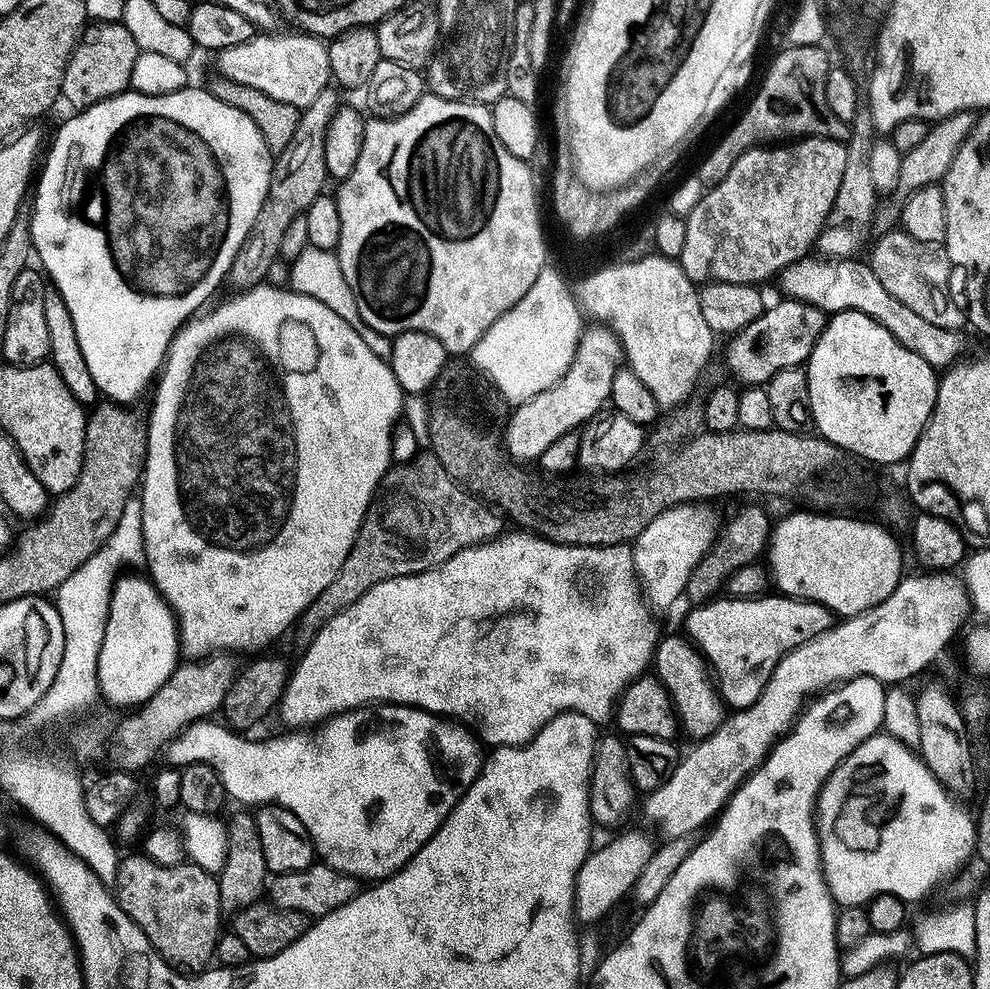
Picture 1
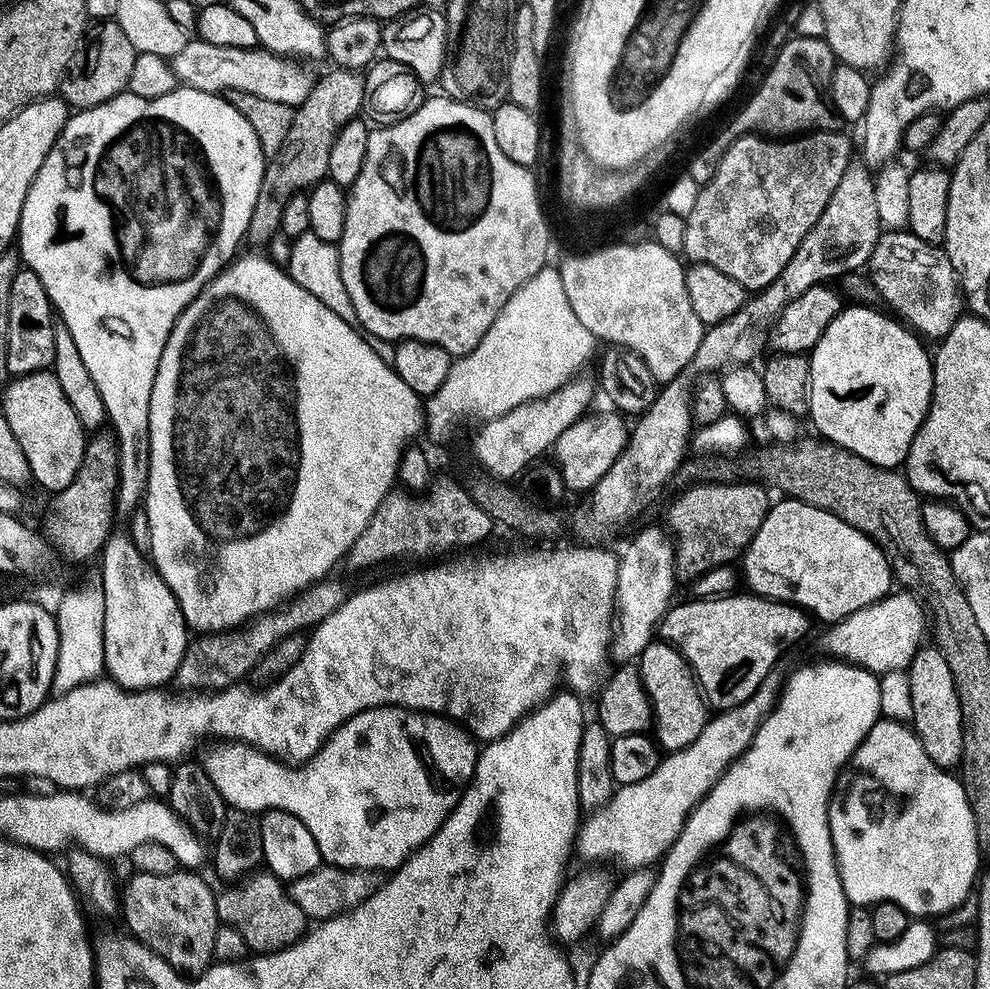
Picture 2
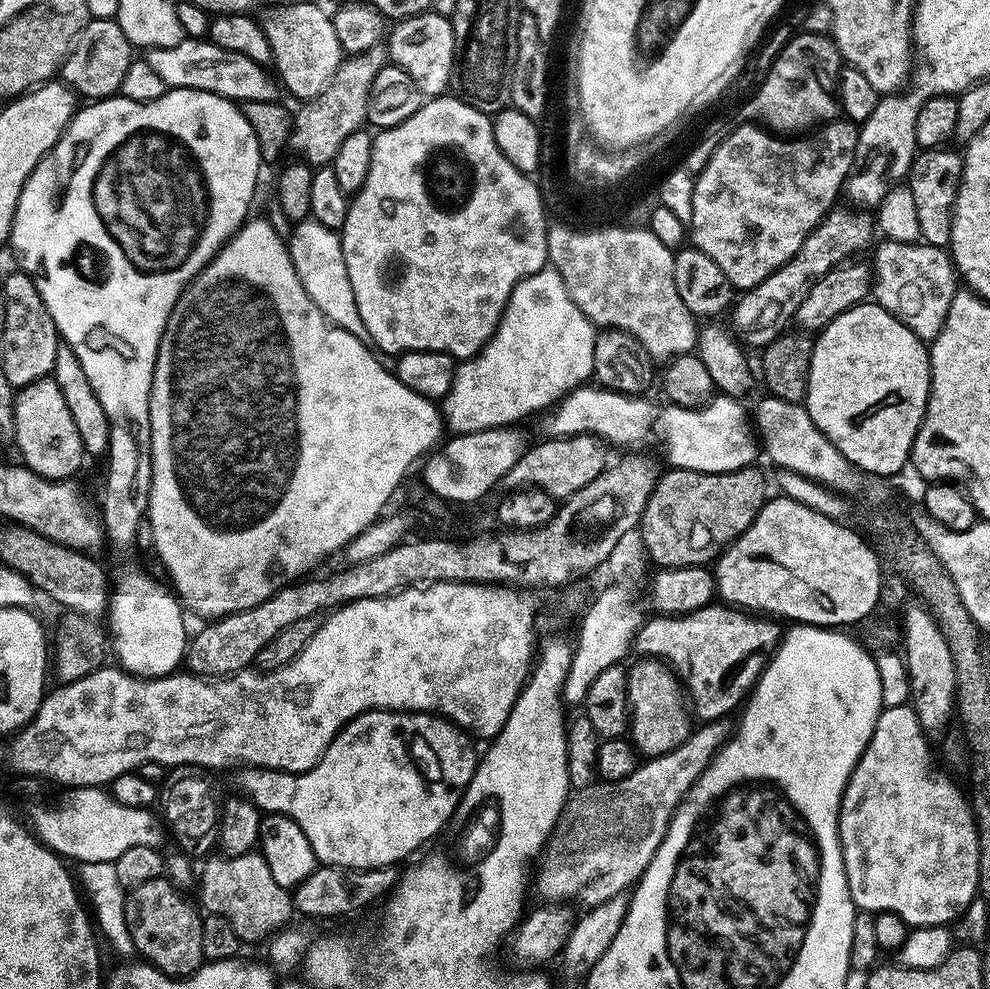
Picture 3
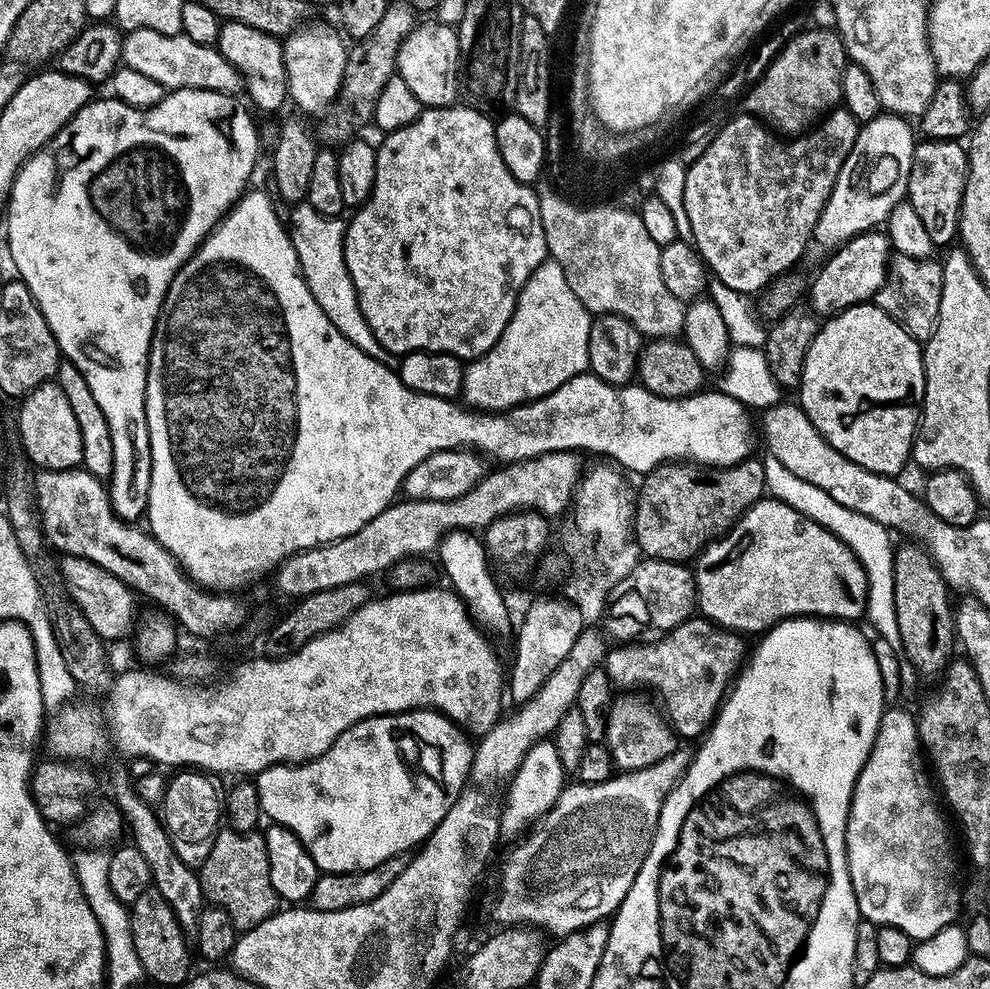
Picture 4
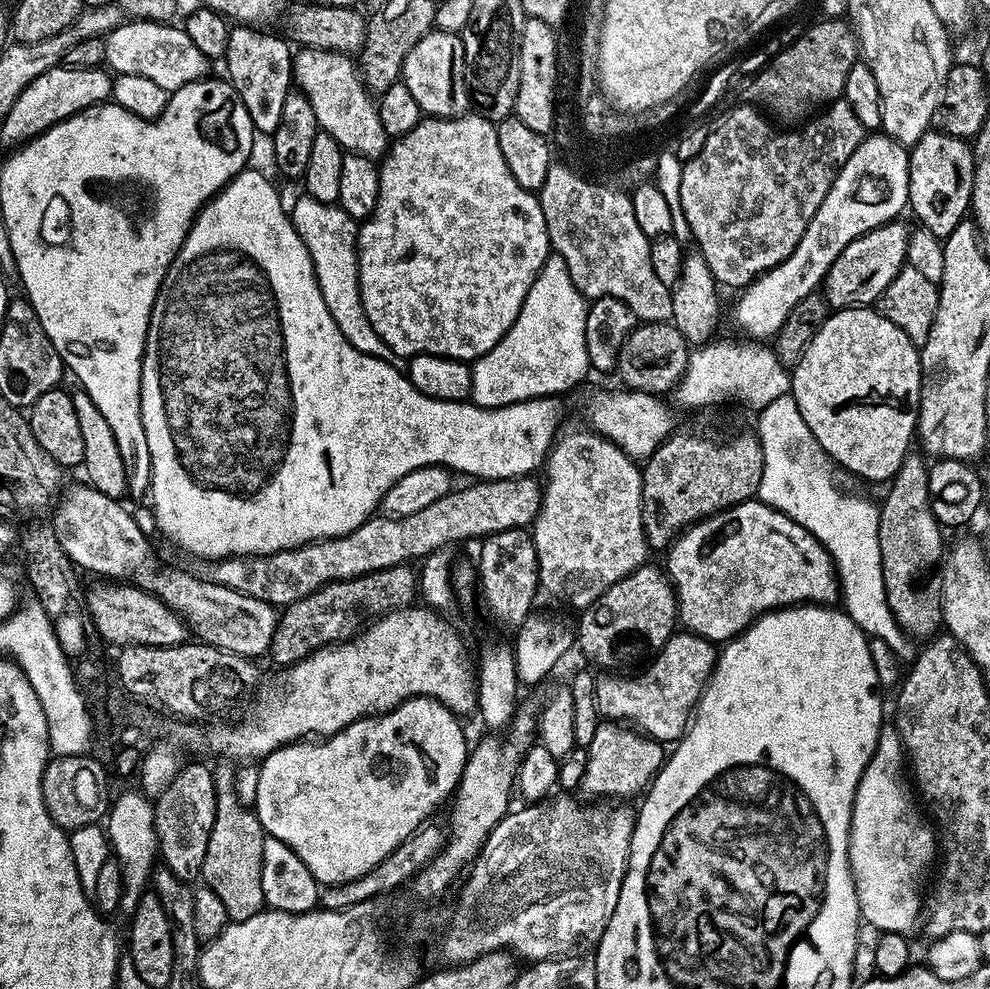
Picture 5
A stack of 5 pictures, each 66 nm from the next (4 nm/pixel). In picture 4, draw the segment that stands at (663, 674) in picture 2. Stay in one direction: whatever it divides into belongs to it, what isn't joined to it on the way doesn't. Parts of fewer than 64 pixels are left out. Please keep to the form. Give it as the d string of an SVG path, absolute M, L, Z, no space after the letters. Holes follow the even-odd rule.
M624 696L611 705L606 729L606 747L610 753L611 761L617 764L617 769L625 772L637 772L646 766L654 766L662 762L670 754L678 751L678 737L675 728L668 723L667 719L648 700L643 700L640 696Z

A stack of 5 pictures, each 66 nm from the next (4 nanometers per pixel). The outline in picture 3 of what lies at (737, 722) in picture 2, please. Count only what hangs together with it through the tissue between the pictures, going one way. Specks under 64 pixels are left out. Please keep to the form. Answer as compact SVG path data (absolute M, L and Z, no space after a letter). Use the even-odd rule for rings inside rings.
M710 720L701 723L688 737L686 742L682 742L682 746L678 746L674 750L670 750L670 754L662 754L661 756L653 756L645 759L635 770L634 774L630 774L624 780L605 783L604 788L599 786L593 787L591 791L584 790L579 794L573 795L568 803L564 806L564 812L558 818L556 829L552 831L548 838L548 843L545 844L542 855L539 857L538 865L540 864L540 892L545 896L545 901L548 902L572 902L568 900L577 900L583 906L593 906L606 902L610 898L620 893L627 893L639 881L640 875L646 870L646 866L654 858L654 854L658 850L658 846L662 842L662 838L666 834L669 822L672 821L672 815L675 814L676 808L684 801L684 795L689 792L694 786L694 782L708 769L708 763L716 757L716 753L724 743L730 739L730 728L727 728L727 723L724 720Z

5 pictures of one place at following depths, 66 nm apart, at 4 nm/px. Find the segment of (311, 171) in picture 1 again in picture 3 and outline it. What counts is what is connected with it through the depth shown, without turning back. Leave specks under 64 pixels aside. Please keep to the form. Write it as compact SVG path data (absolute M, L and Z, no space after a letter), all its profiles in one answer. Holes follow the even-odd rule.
M383 43L370 46L365 52L349 55L341 59L338 70L330 82L312 100L303 101L300 109L295 109L292 118L291 151L296 151L301 161L313 166L328 166L338 154L338 146L355 132L365 127L368 118L370 86L378 70L389 63L388 49Z

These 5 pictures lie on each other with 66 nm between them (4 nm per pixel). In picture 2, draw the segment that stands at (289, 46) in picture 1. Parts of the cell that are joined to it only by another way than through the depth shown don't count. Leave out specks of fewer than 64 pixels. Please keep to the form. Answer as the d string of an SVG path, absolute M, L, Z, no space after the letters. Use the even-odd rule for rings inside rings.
M199 38L189 39L178 54L170 60L177 81L185 88L227 94L230 90L242 90L246 94L258 94L258 98L270 98L270 102L298 105L310 94L314 76L303 63L286 56L276 56L263 48L231 48L214 46Z

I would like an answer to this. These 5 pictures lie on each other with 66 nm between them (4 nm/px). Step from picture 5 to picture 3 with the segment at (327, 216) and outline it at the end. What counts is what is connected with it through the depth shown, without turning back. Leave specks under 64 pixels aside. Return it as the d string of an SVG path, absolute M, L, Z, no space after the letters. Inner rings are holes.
M301 220L295 225L292 237L287 237L288 253L292 259L294 270L298 274L298 282L302 282L302 290L322 310L322 314L334 326L346 330L346 334L354 334L362 343L371 345L370 330L366 330L366 322L362 322L362 314L358 314L358 302L354 302L354 286L350 286L350 274L346 274L346 258L342 254L340 232L334 228L322 226L322 222Z

